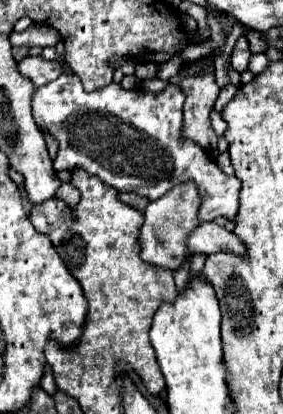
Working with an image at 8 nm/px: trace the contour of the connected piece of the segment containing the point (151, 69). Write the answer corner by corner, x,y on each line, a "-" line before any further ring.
137,62
137,66
135,66
135,76
137,76
139,80
155,78
155,76
157,76
157,64
153,64
153,62

